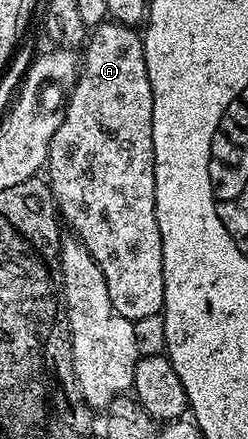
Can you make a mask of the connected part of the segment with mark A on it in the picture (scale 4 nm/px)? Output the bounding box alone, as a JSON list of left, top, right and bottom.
[47,20,165,321]

